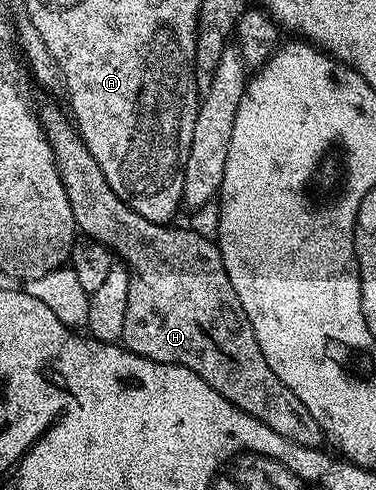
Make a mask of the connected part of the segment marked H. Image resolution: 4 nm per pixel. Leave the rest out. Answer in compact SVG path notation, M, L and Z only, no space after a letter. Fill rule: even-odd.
M49 105L53 106L39 110L41 126L51 144L51 152L55 156L55 164L59 168L59 176L63 180L77 229L86 239L112 250L129 271L127 317L123 319L121 337L125 349L156 362L191 368L191 372L207 380L207 384L211 384L219 396L231 400L235 408L255 416L259 424L267 424L271 432L279 432L279 436L312 450L324 447L325 434L319 428L315 416L303 408L299 396L295 396L295 392L291 392L291 388L287 388L287 384L283 384L283 380L279 380L271 368L265 368L263 356L255 352L253 346L257 341L253 330L243 330L239 336L241 342L247 344L247 360L243 358L233 366L233 362L227 358L207 354L207 350L211 352L211 340L207 334L203 334L205 328L209 328L207 318L213 318L211 314L219 312L223 300L231 296L231 286L183 284L183 280L173 280L173 270L165 270L163 224L139 216L139 212L115 196L111 184L107 184L107 176L103 176L103 168L99 168L99 160L91 156L72 117L57 107L60 105Z

